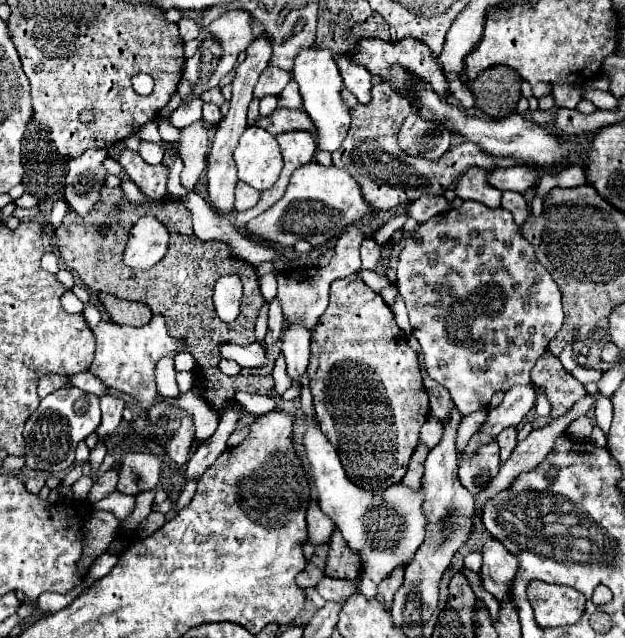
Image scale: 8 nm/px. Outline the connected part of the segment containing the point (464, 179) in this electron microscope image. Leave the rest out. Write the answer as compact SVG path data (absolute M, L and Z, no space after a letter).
M470 166L458 180L456 196L460 196L462 200L476 200L490 208L498 208L502 192L498 188L494 188L492 184L488 184L492 172L494 172L494 168Z

